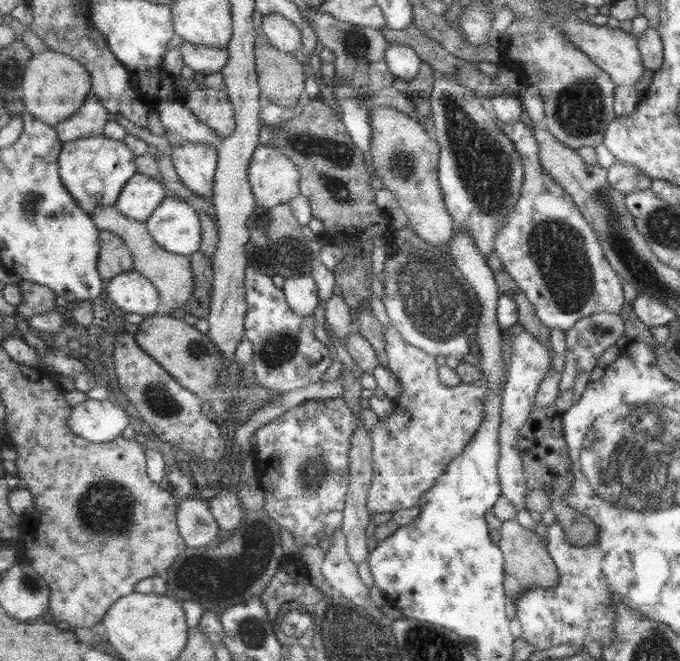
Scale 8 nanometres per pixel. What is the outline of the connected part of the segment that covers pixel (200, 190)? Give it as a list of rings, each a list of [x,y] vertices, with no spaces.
[[[210,143],[172,144],[171,158],[182,182],[206,200],[214,200],[219,150]]]

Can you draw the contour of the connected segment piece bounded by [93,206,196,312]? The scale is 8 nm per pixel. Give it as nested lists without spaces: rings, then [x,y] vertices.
[[[102,206],[94,212],[94,220],[100,230],[109,230],[124,237],[128,246],[135,253],[135,270],[144,273],[159,288],[163,296],[164,311],[172,312],[180,306],[188,304],[196,294],[196,278],[192,270],[192,259],[189,256],[170,252],[160,246],[154,235],[150,232],[147,222],[140,222],[128,218],[118,206]]]

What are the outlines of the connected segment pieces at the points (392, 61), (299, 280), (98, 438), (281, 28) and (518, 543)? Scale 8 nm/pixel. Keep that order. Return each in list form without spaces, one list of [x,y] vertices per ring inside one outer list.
[[[392,41],[386,57],[392,73],[396,74],[397,78],[412,82],[420,75],[424,60],[410,41],[408,43]]]
[[[304,274],[304,276],[288,278],[284,290],[287,293],[288,304],[296,310],[296,314],[306,319],[315,316],[321,300],[320,287],[313,276]]]
[[[113,399],[94,400],[74,405],[74,414],[67,421],[78,435],[94,442],[112,442],[124,434],[132,416]]]
[[[270,13],[264,16],[261,29],[275,48],[291,54],[296,53],[296,51],[303,51],[304,36],[302,30],[295,21],[290,20],[284,14]]]
[[[517,520],[502,521],[501,540],[498,541],[500,550],[504,552],[504,591],[509,600],[515,600],[526,590],[534,590],[536,586],[547,590],[553,588],[559,583],[558,566],[552,561],[550,554],[547,552],[546,543],[536,532],[527,530],[520,526]]]

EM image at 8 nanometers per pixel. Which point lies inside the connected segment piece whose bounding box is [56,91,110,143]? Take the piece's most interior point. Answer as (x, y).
(91, 121)

